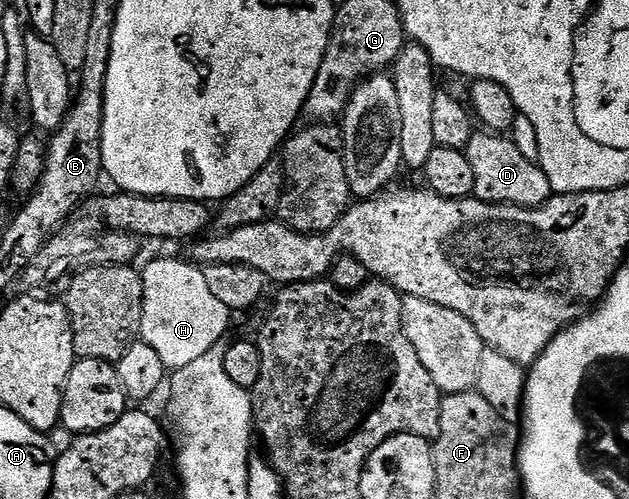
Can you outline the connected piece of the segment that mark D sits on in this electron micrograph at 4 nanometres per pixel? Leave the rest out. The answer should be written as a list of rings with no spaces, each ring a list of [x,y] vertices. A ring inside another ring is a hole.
[[[476,131],[473,132],[472,138],[468,140],[468,145],[463,151],[470,159],[470,168],[474,171],[474,195],[480,201],[491,205],[517,205],[523,209],[535,209],[538,205],[545,205],[554,196],[548,176],[540,170],[537,162],[526,159],[526,155],[518,151],[511,136],[491,131]]]

